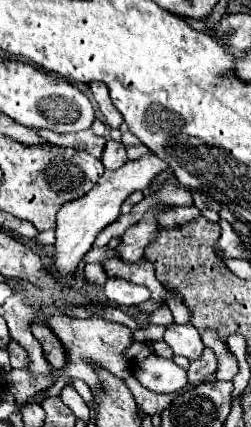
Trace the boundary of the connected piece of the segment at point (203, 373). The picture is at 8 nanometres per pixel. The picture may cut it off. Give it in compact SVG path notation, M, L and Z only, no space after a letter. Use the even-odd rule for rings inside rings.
M204 347L200 359L190 361L190 367L188 367L188 379L190 379L190 383L198 383L198 381L202 381L204 377L212 375L216 369L218 369L218 361L216 361L214 351L208 349L208 347Z

